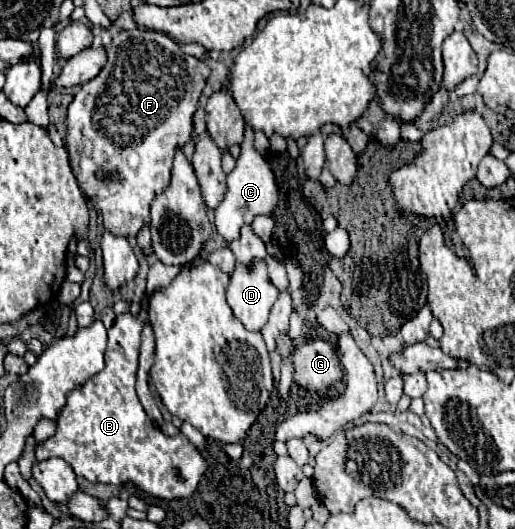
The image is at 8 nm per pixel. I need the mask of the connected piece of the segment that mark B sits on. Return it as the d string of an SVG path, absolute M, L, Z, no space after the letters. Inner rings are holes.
M141 310L139 316L121 314L115 318L105 350L105 370L95 374L85 386L71 392L67 398L67 404L63 412L56 420L57 432L47 442L39 444L35 454L37 460L47 460L51 457L63 458L79 476L87 476L89 482L105 482L113 486L121 484L133 484L141 488L143 492L155 496L155 498L187 498L195 492L207 464L199 450L195 450L189 440L183 434L177 434L173 438L165 436L157 424L145 414L137 394L135 394L135 376L137 376L137 358L139 358L139 346L141 346L141 328L147 322L147 312Z

